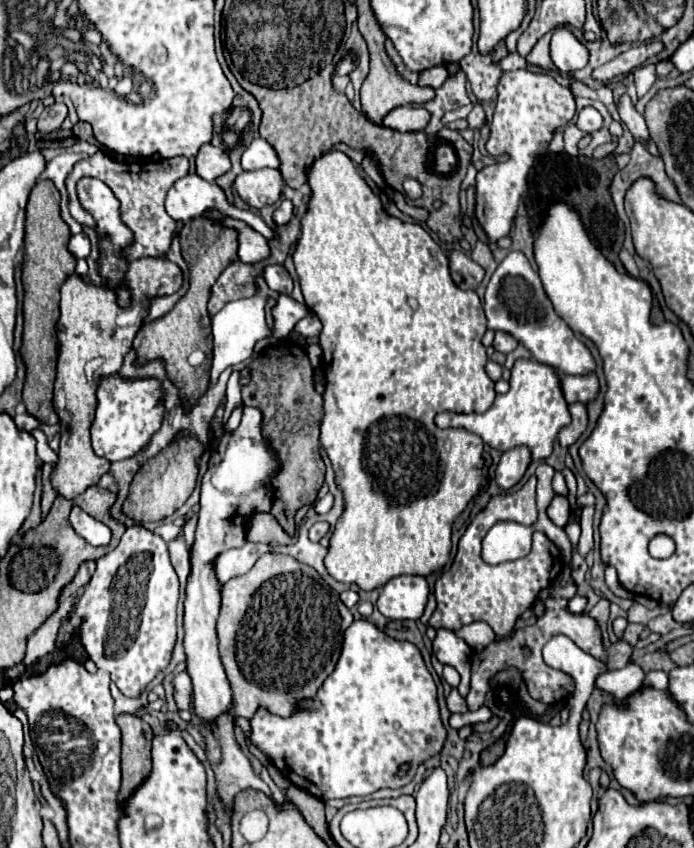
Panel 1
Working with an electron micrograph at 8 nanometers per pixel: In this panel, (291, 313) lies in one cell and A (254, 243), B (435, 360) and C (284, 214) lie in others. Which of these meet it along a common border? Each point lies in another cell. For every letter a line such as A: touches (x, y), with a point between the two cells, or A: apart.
A: apart
B: touches (307, 306)
C: apart

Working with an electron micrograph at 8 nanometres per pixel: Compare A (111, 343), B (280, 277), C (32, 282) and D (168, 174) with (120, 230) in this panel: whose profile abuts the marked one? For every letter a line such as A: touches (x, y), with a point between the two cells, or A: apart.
A: touches (116, 294)
B: apart
C: apart
D: touches (118, 209)

